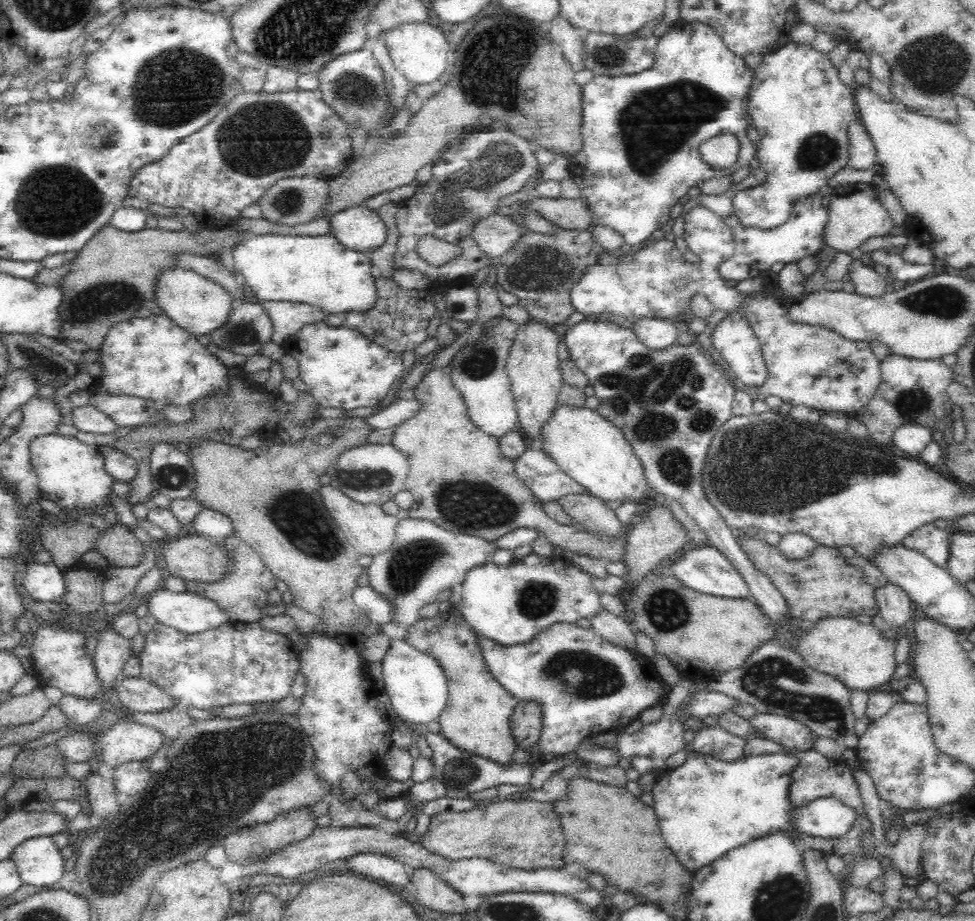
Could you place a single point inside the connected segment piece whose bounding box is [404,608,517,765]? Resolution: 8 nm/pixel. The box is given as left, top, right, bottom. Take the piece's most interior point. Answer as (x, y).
(476, 718)

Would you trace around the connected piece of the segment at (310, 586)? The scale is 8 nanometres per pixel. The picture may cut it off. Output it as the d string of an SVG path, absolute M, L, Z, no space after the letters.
M362 417L317 419L310 427L303 430L303 438L280 444L264 442L257 449L242 450L239 446L228 445L210 439L199 439L188 446L181 447L186 452L190 465L194 466L194 488L190 490L194 504L203 509L214 510L224 514L232 521L232 532L240 540L248 543L266 566L283 580L293 592L293 604L321 616L325 627L318 634L362 650L362 644L370 634L381 632L380 625L373 623L368 615L361 612L352 598L352 590L357 588L356 580L365 570L358 561L361 557L344 533L334 522L332 515L324 505L320 495L323 485L320 477L328 474L332 465L345 451L367 444L372 429Z

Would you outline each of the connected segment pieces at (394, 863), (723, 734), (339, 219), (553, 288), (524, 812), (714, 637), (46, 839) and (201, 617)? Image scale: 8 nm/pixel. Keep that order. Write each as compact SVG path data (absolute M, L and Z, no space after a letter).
M372 852L359 853L355 856L344 859L345 864L348 864L348 871L352 871L352 874L366 877L375 882L384 880L388 884L396 884L396 886L406 886L410 882L409 869L404 863L391 858L384 854L377 854Z
M720 725L714 727L701 726L695 730L691 742L694 752L711 756L720 761L737 761L743 756L747 738L740 738L724 730Z
M356 205L338 211L331 217L331 234L346 248L368 254L387 239L387 226L375 210Z
M558 229L548 236L524 230L518 244L496 259L495 285L514 294L535 321L560 324L575 311L570 303L570 292L584 266L596 264L602 252L605 249L592 239L588 229Z
M536 800L499 801L484 808L474 806L471 810L444 810L431 816L427 831L416 842L424 846L428 854L451 861L486 858L502 866L537 870L564 867L562 850L564 834L558 822L554 806Z
M666 570L648 573L644 580L630 590L623 605L634 626L652 640L656 654L664 654L679 670L682 677L698 682L714 681L723 672L738 668L764 642L774 641L774 624L753 598L718 598L713 594L694 592Z
M46 835L19 844L9 860L14 861L24 886L50 886L62 879L65 865L60 846L59 838Z
M160 586L146 597L148 614L156 622L184 634L196 634L228 623L213 600L193 592L171 592Z

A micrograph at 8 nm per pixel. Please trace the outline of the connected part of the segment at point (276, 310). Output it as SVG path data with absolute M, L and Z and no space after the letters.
M262 301L264 310L273 322L271 340L281 345L286 336L294 334L306 324L327 320L327 312L313 304L290 301Z

